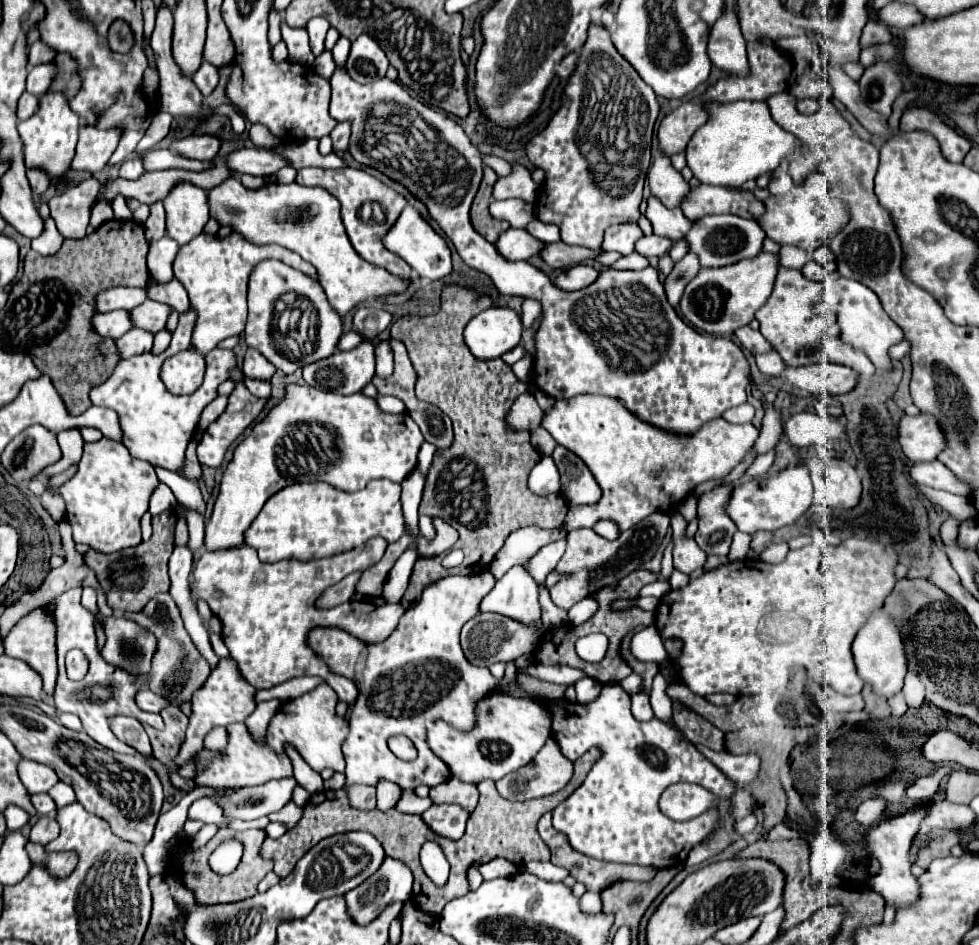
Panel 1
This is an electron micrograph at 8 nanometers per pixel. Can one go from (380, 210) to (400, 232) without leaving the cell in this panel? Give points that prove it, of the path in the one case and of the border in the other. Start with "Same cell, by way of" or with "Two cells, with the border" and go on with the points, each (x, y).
Two cells, with the border (408, 204), (402, 210), (394, 225), (383, 235), (382, 244), (386, 247), (386, 250), (402, 258), (410, 266), (412, 274)

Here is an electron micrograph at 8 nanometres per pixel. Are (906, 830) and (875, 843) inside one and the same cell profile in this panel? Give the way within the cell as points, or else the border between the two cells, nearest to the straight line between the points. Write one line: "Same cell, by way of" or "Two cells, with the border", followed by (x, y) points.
Same cell, by way of (891, 841)

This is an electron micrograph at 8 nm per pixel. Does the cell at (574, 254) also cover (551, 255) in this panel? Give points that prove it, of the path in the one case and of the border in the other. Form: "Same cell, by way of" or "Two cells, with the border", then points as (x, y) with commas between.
Same cell, by way of (562, 254)

